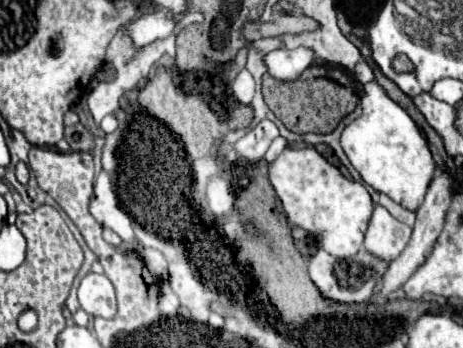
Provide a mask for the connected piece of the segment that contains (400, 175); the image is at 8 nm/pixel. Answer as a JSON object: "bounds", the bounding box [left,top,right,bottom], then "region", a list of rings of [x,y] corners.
{"bounds":[341,81,435,211],"region":[[[375,81],[367,83],[363,89],[363,113],[345,127],[341,147],[367,185],[415,211],[421,205],[427,183],[435,171],[429,147],[413,119],[409,119],[409,115],[401,111],[401,107],[397,107],[397,103],[393,103],[393,99],[389,99]]]}

